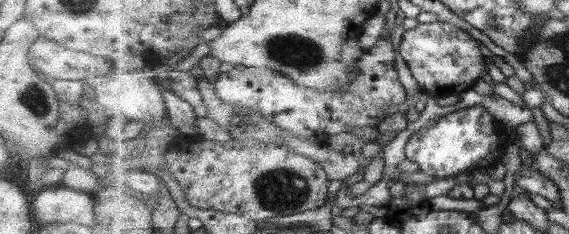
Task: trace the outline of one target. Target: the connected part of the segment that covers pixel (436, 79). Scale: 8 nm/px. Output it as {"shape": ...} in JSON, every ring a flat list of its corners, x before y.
{"shape":[[443,22,422,23,405,31,399,46,399,53,406,62,421,90,430,97,462,95,482,79,489,59,482,55,478,41,470,33,455,25]]}

